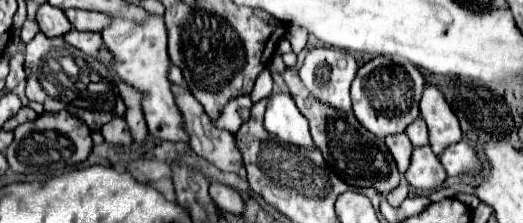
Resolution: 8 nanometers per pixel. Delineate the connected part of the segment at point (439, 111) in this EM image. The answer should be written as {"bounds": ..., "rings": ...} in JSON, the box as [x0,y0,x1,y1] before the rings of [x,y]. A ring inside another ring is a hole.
{"bounds":[419,85,461,155],"rings":[[[425,85],[419,109],[429,127],[429,145],[435,155],[439,155],[447,145],[461,141],[459,119],[435,85]]]}

